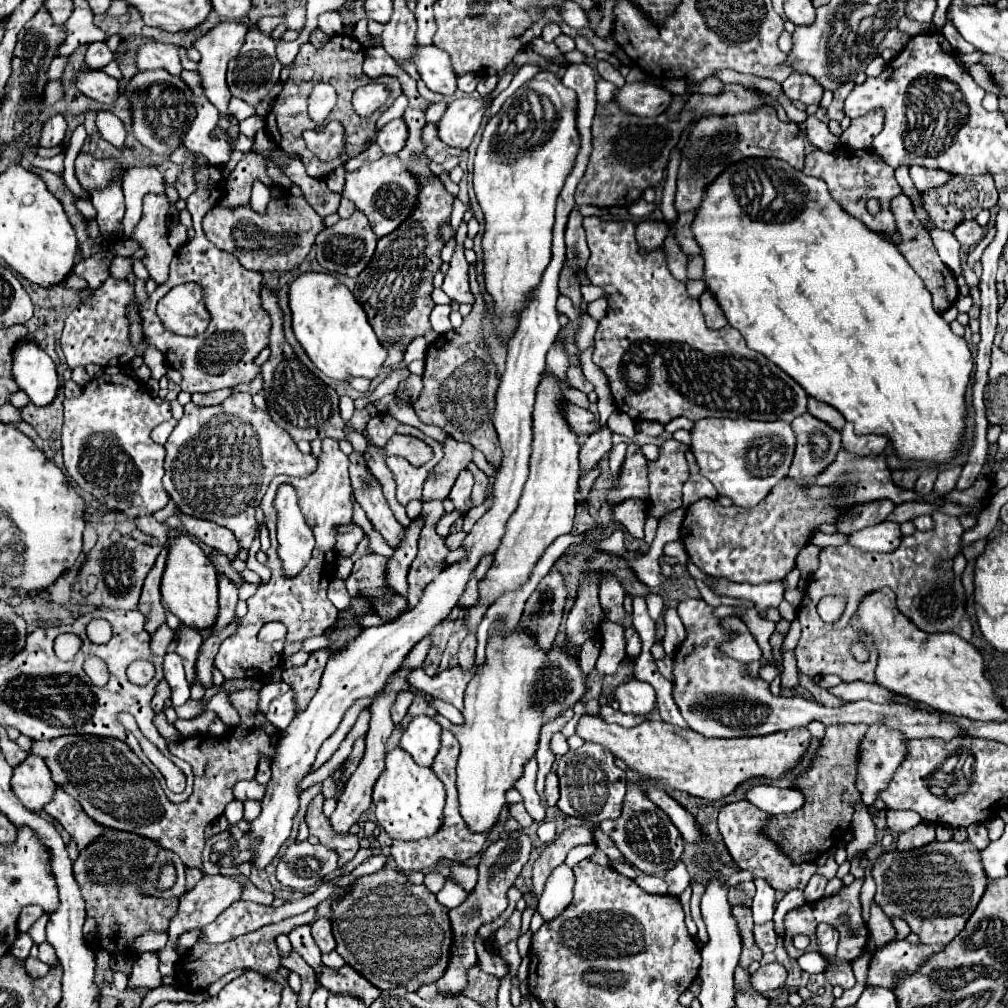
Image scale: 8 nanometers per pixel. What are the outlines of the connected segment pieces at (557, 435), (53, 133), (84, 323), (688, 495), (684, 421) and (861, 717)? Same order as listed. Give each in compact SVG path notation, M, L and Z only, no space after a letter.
M541 378L537 390L537 402L533 410L533 454L531 454L531 470L529 478L523 486L523 494L519 498L517 510L511 514L505 526L505 534L501 538L501 546L493 554L493 564L487 570L485 578L479 580L479 600L465 608L463 624L467 630L479 628L489 606L503 596L505 592L519 590L531 576L533 568L541 560L543 552L564 534L573 530L575 516L575 492L579 478L579 446L575 434L569 430L567 422L561 416L561 402L565 396L553 378Z
M53 114L43 122L41 128L41 146L55 146L61 144L65 138L65 130L67 130L67 120L63 114Z
M107 278L99 288L95 306L77 306L65 320L61 348L65 352L69 368L99 364L99 366L127 366L127 362L137 356L137 348L129 342L129 322L125 318L125 306L133 302L133 286L127 280Z
M701 474L691 476L685 486L683 486L683 506L689 508L693 502L697 502L699 498L717 498L717 490L715 486L703 478Z
M677 416L677 418L673 418L669 424L665 424L665 432L667 432L667 434L673 434L673 432L679 430L679 428L691 430L691 428L693 428L693 422L691 422L689 418L681 418L681 416Z
M701 598L683 600L677 608L685 628L687 638L675 652L675 680L673 680L673 698L681 710L681 716L689 724L691 730L701 732L709 738L739 738L739 736L767 736L779 730L791 730L799 726L807 726L811 720L819 720L825 726L829 724L845 724L845 722L863 722L863 724L885 724L893 730L899 730L907 740L911 738L955 738L965 736L959 726L941 722L937 714L927 714L923 710L913 710L911 706L893 704L881 706L869 700L847 702L837 708L823 706L819 702L811 702L805 698L777 698L769 692L769 684L765 680L749 678L743 668L745 664L739 660L731 660L719 654L717 646L729 638L729 630L719 626L719 618L711 614L711 606L707 606Z

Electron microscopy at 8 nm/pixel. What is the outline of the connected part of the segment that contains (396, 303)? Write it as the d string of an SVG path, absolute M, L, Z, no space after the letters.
M395 70L393 76L399 78L403 92L409 96L409 106L403 114L409 128L409 138L397 156L407 166L407 170L411 170L413 176L419 180L421 190L409 218L397 230L379 238L373 258L369 260L369 266L357 276L357 284L353 290L353 296L367 312L369 324L373 326L381 346L389 352L383 364L387 368L399 364L403 360L409 342L413 342L417 336L423 336L431 328L429 314L435 308L435 302L431 300L433 276L441 266L441 248L443 248L443 238L439 230L451 218L455 202L455 196L445 190L441 178L435 176L427 166L429 158L425 156L425 144L421 132L427 124L425 112L429 108L429 102L423 96L419 96L415 80L405 70Z

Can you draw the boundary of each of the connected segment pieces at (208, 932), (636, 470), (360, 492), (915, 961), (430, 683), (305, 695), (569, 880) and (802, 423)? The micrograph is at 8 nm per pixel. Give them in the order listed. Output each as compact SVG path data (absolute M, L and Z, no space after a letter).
M323 882L323 884L319 884L319 888L317 888L315 892L305 894L301 900L285 902L285 904L283 904L283 906L279 906L279 908L263 906L263 904L255 904L255 902L245 902L245 900L237 900L237 902L233 902L233 906L229 906L227 910L223 910L223 914L219 914L219 918L215 918L211 924L207 924L207 926L203 928L201 938L203 938L203 940L207 940L207 942L213 942L213 944L227 942L227 940L237 938L237 936L241 936L241 934L245 934L245 932L257 930L257 928L261 928L261 926L265 926L265 924L279 922L279 920L283 920L283 918L287 918L287 916L293 916L293 914L301 914L301 912L309 910L311 906L317 906L317 904L319 904L319 902L323 902L325 898L335 896L339 890L341 890L341 888L339 888L335 882L327 882L327 884Z
M631 442L627 448L625 464L621 470L621 478L615 484L615 490L607 494L611 504L619 504L627 498L649 498L649 480L647 480L647 458L641 452L641 446L637 442Z
M351 452L349 460L351 460L349 474L351 474L351 486L355 490L355 500L365 510L365 514L373 522L373 526L387 540L387 544L397 546L397 542L403 538L403 526L395 520L393 512L389 510L387 500L381 492L381 484L371 474L363 454Z
M891 940L879 946L871 956L871 962L867 968L867 984L893 988L895 974L901 974L901 972L911 974L911 970L917 970L919 962L925 962L925 958L937 950L943 950L943 948L913 946L905 940Z
M459 666L443 670L443 672L435 674L435 676L431 676L431 678L423 670L413 670L413 674L409 676L409 684L413 684L419 690L431 694L433 698L439 698L439 700L449 702L455 708L463 710L465 688L467 688L471 676L473 676L473 672L463 674Z
M317 650L309 656L307 664L305 666L299 666L299 668L287 668L283 670L283 682L291 686L293 690L293 702L295 702L295 710L297 714L301 710L307 708L307 704L311 702L313 694L317 692L317 686L319 686L319 678L323 674L323 668L327 664L327 650Z
M565 864L557 866L549 874L537 906L543 920L553 920L555 914L561 914L561 910L569 906L569 902L573 900L573 882L575 882L573 870Z
M807 412L797 416L791 422L791 428L797 436L797 444L789 476L795 478L797 484L809 484L813 476L837 456L837 450L841 448L841 432Z

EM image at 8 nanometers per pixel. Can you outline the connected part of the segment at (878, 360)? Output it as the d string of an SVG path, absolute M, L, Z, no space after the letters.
M743 158L741 162L727 166L725 172L717 176L717 180L705 186L705 198L695 210L691 232L701 248L705 272L703 280L709 292L715 296L727 322L741 332L751 350L769 356L769 360L773 360L783 372L793 376L795 382L799 382L809 396L829 402L831 406L841 410L841 414L845 414L845 418L855 424L857 434L885 434L893 442L901 458L927 460L933 462L933 466L947 464L953 458L959 436L965 428L965 386L973 370L969 346L963 338L955 336L941 314L935 312L935 308L931 306L931 294L923 286L921 278L913 274L913 268L905 262L899 248L881 234L873 232L869 226L865 226L859 218L847 214L841 204L829 194L829 188L825 186L825 182L821 182L821 178L805 176L803 172L791 168L787 162L777 158Z

